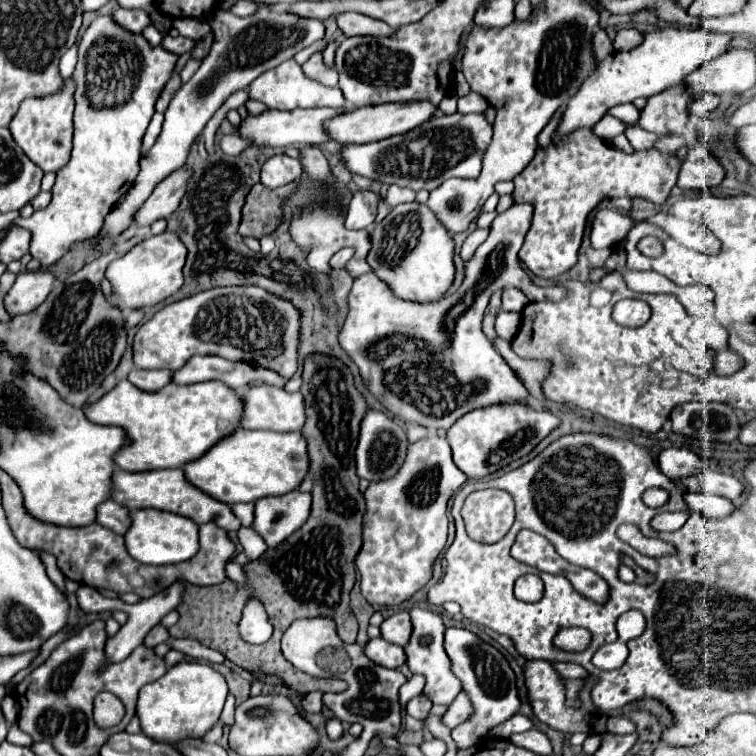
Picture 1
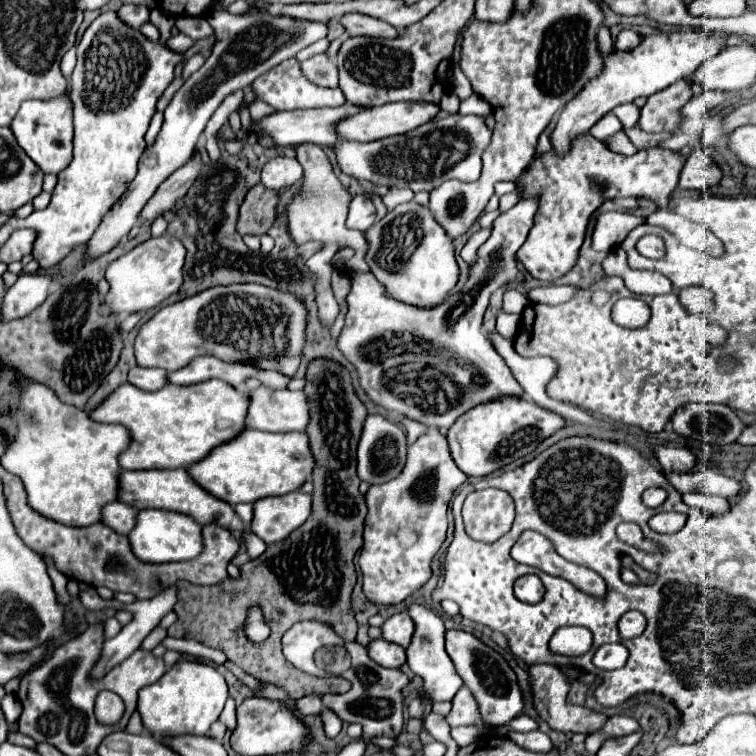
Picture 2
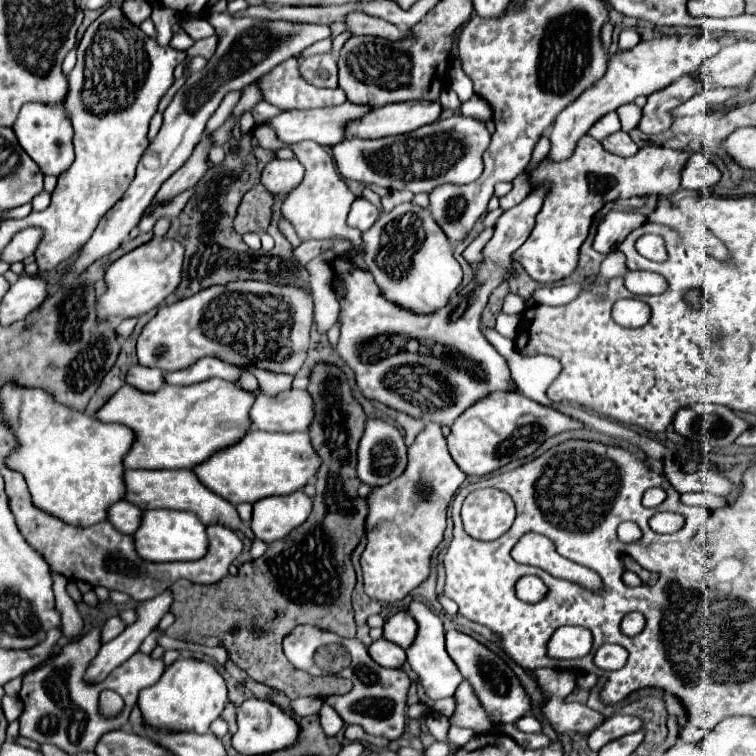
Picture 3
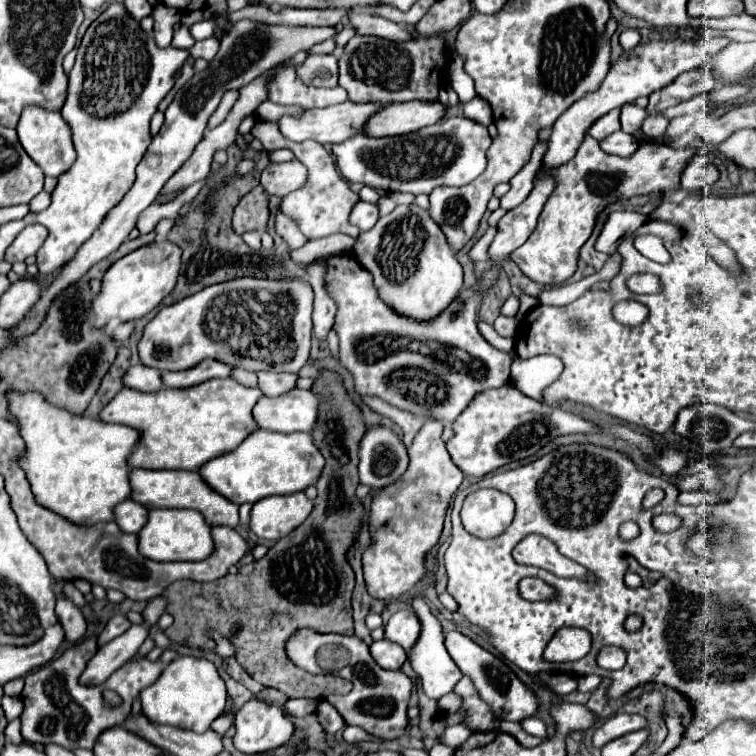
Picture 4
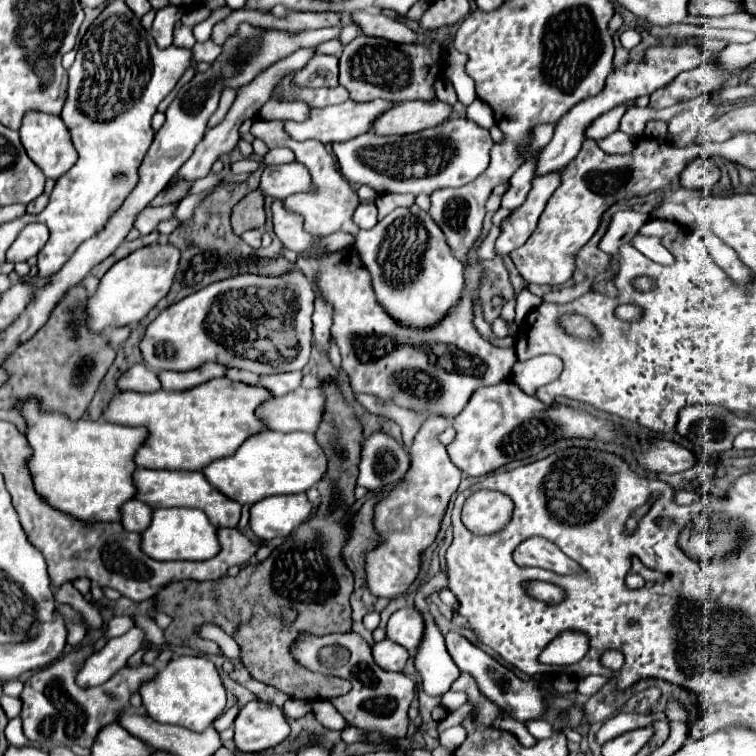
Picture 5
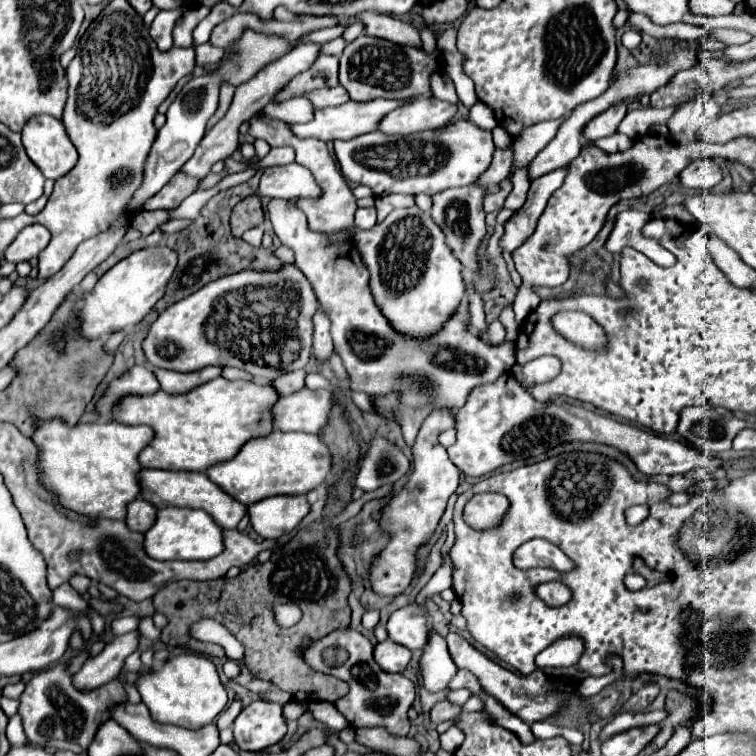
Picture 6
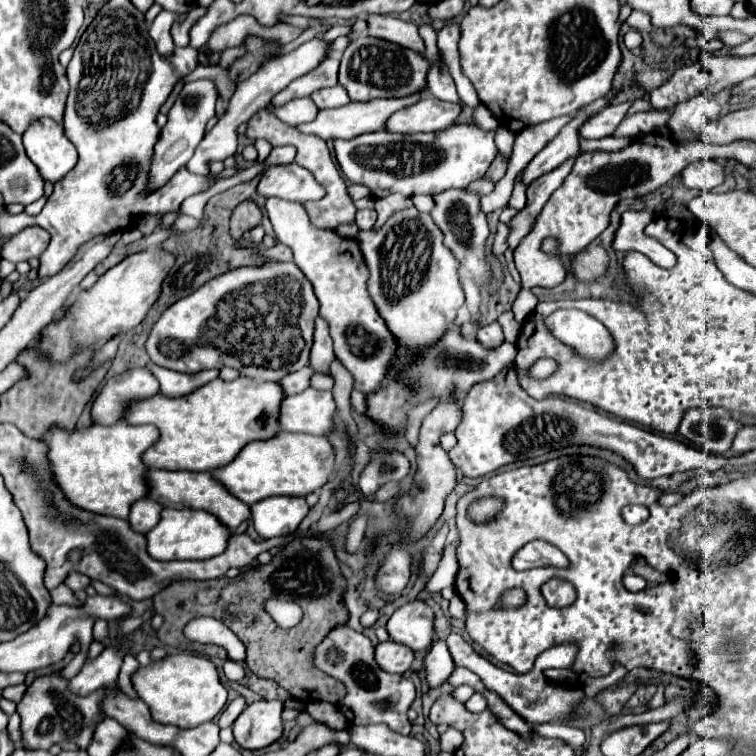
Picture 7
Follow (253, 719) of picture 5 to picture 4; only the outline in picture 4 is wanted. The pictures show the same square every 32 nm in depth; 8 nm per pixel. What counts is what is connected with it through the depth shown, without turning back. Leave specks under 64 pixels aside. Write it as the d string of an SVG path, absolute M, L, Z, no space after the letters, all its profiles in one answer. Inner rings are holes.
M248 700L234 716L236 734L234 746L244 754L264 754L284 746L294 736L290 716L274 704L264 700Z

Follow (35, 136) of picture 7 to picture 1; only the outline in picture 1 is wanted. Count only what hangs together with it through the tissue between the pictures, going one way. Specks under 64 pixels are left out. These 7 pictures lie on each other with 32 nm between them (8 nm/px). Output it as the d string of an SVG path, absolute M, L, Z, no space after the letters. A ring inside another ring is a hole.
M68 78L60 92L42 98L28 98L20 104L16 116L10 122L10 132L24 154L38 164L44 172L58 172L70 158L72 150L72 112L74 112L76 82Z

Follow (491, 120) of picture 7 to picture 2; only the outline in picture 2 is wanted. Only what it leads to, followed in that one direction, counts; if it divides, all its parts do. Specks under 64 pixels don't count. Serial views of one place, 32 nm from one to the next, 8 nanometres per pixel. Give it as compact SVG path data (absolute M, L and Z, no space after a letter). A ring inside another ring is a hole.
M472 94L470 98L466 100L460 100L460 114L478 114L478 116L486 116L490 112L490 104L478 96L478 94Z

